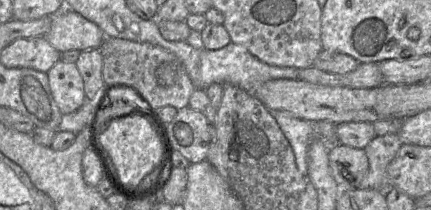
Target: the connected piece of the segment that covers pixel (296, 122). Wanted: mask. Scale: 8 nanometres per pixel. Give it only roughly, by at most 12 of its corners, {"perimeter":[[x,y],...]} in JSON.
{"perimeter":[[286,111],[271,113],[307,176],[308,149],[314,123]]}

